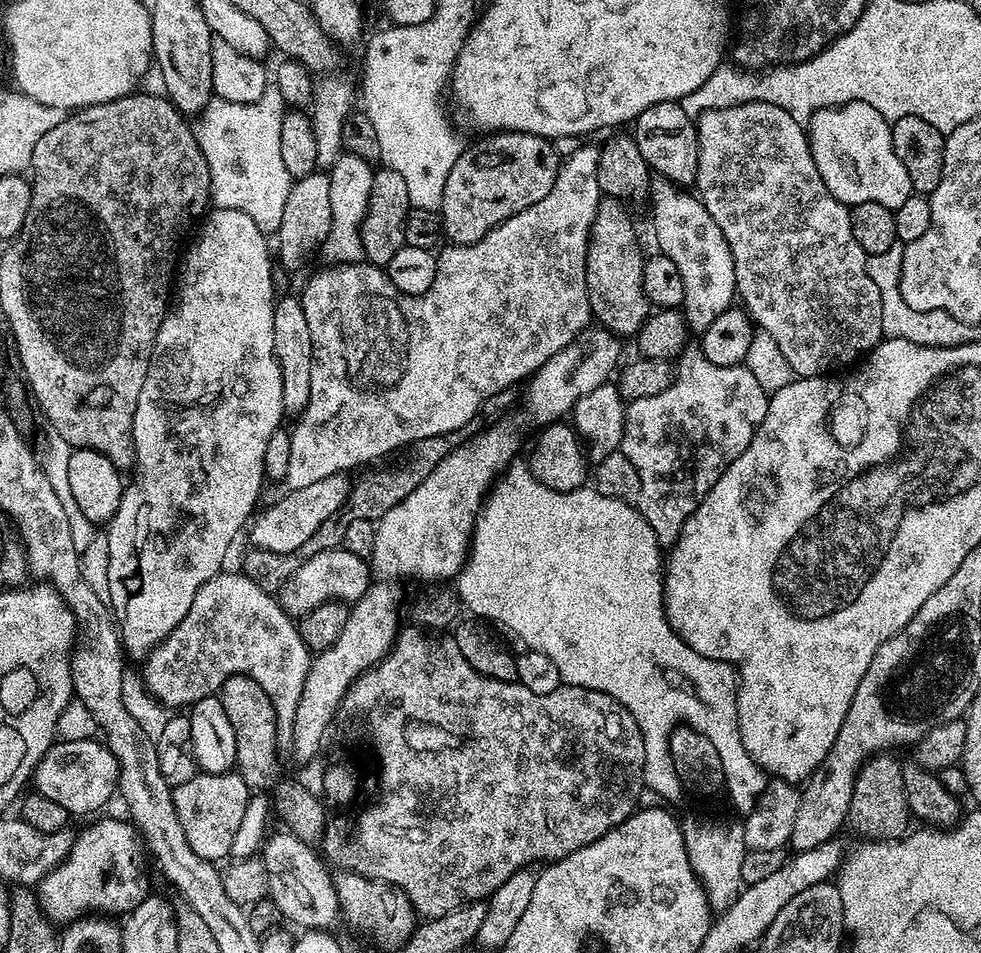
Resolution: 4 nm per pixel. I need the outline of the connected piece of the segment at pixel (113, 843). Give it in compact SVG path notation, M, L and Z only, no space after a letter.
M100 820L90 825L73 839L68 857L40 881L40 905L49 920L67 926L89 913L127 914L150 895L148 872L144 869L145 845L135 824L124 820Z

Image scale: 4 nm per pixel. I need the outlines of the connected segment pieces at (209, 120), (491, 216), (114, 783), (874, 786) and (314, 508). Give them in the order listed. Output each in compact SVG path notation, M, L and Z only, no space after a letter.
M269 86L253 104L238 104L213 98L194 120L196 141L210 166L211 203L217 208L242 210L254 218L258 230L276 234L282 210L293 183L282 163L282 118L286 103L275 86Z
M493 132L480 139L484 140L478 141L473 148L468 146L463 149L446 177L446 186L442 193L439 208L442 232L456 246L473 244L486 238L488 231L506 222L506 218L526 210L526 206L534 206L534 202L542 202L542 198L550 194L560 173L562 156L556 153L557 145L543 136L525 132Z
M93 738L84 741L60 740L38 762L31 783L41 796L57 800L73 817L96 812L111 796L115 797L120 783L120 767L107 743Z
M877 754L872 756L860 767L860 773L854 782L854 794L850 798L850 810L847 823L852 824L856 832L861 832L861 837L869 841L902 840L910 831L910 813L906 786L902 782L902 764L896 761L892 754Z
M339 472L330 478L322 478L322 482L302 486L302 490L285 491L284 497L277 504L270 505L264 513L261 511L251 521L251 547L274 550L274 554L287 554L298 550L298 546L302 546L302 542L306 542L306 538L310 538L314 530L318 530L318 526L326 522L326 518L330 518L343 508L350 491L350 480L348 479L345 473Z

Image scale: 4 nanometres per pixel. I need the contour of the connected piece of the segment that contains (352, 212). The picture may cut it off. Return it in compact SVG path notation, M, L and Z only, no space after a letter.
M344 152L326 173L330 184L330 232L323 242L322 255L332 266L354 264L364 255L360 227L368 209L374 168L369 161Z

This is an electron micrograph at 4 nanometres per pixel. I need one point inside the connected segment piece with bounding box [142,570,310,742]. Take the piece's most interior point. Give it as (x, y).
(234, 628)

